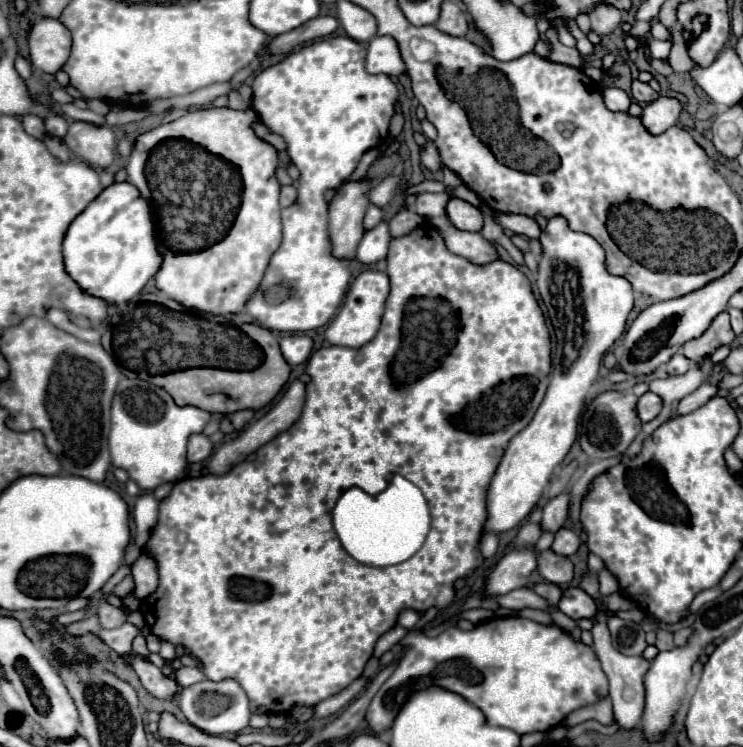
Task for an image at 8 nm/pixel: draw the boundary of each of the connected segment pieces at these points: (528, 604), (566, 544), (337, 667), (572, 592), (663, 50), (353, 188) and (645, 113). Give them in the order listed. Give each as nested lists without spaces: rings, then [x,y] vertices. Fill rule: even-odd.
[[[520,588],[520,590],[512,590],[504,596],[496,598],[500,602],[502,608],[510,608],[510,610],[524,610],[524,608],[536,608],[536,610],[550,610],[552,604],[548,600],[544,600],[542,596],[538,596],[532,588]]]
[[[560,528],[554,536],[554,542],[552,542],[552,550],[560,556],[572,556],[580,546],[580,538],[576,532],[568,530],[568,528]]]
[[[418,226],[414,232],[402,238],[394,238],[390,242],[386,272],[390,276],[392,290],[386,300],[386,310],[378,334],[360,348],[324,346],[316,350],[310,356],[306,368],[312,382],[306,386],[306,404],[300,420],[292,428],[276,436],[272,442],[258,448],[254,462],[240,462],[224,476],[206,474],[200,478],[186,478],[180,480],[180,484],[174,484],[172,494],[160,502],[158,526],[154,528],[146,544],[146,552],[156,558],[160,572],[158,590],[148,596],[140,606],[146,624],[160,640],[184,644],[184,648],[202,662],[208,680],[236,680],[248,694],[252,714],[290,714],[294,706],[316,706],[318,702],[338,694],[358,676],[362,676],[366,662],[372,658],[376,640],[396,624],[398,614],[402,610],[410,608],[416,612],[424,612],[436,604],[438,610],[444,610],[452,604],[456,596],[454,582],[472,576],[474,570],[484,562],[484,556],[478,550],[478,540],[482,536],[486,520],[488,484],[496,472],[496,466],[508,442],[532,420],[548,386],[548,374],[552,366],[550,334],[544,322],[544,314],[532,294],[530,282],[516,266],[504,262],[502,258],[488,264],[472,264],[470,260],[448,252],[436,228]],[[392,472],[402,472],[402,476],[408,476],[408,480],[412,480],[424,492],[432,514],[432,528],[422,548],[412,558],[396,566],[372,568],[356,562],[352,556],[348,556],[348,552],[344,552],[332,528],[332,504],[336,504],[340,492],[352,486],[362,488],[368,494],[382,492]]]
[[[568,588],[562,596],[562,600],[558,602],[558,608],[574,618],[574,620],[580,620],[580,618],[594,618],[598,614],[598,606],[596,602],[592,600],[592,596],[588,596],[582,588]]]
[[[652,40],[650,42],[650,52],[652,52],[652,58],[662,58],[662,60],[668,60],[668,54],[670,54],[670,42],[666,40]]]
[[[368,182],[344,184],[328,206],[328,236],[332,256],[354,260],[356,248],[364,236],[364,212],[368,206]]]
[[[658,98],[656,102],[650,102],[648,106],[644,106],[644,110],[640,114],[640,122],[650,134],[658,136],[658,134],[666,132],[670,126],[674,126],[678,122],[678,116],[680,116],[678,100]]]

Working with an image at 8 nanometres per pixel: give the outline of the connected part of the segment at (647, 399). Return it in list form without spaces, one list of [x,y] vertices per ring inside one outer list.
[[[646,392],[644,396],[640,396],[640,400],[638,400],[638,416],[640,416],[640,420],[642,422],[650,422],[650,420],[654,420],[658,414],[660,414],[660,410],[662,410],[662,398],[658,396],[658,394],[654,394],[654,392]]]

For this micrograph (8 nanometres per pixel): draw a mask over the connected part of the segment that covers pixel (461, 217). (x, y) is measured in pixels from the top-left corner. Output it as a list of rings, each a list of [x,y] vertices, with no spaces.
[[[452,198],[452,200],[448,202],[448,208],[446,208],[446,210],[448,210],[450,222],[452,222],[456,228],[460,228],[460,230],[470,230],[470,232],[480,232],[480,230],[482,230],[484,216],[482,216],[482,212],[480,212],[476,206],[472,206],[472,204],[464,202],[464,200]]]

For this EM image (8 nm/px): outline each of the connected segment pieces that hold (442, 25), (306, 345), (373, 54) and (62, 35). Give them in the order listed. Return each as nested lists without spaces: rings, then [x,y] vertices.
[[[444,2],[436,28],[444,34],[450,34],[450,36],[458,36],[458,38],[466,36],[466,32],[468,32],[466,12],[454,2]]]
[[[294,334],[294,336],[284,336],[280,340],[280,348],[284,358],[288,360],[290,366],[298,366],[308,360],[312,352],[312,338],[304,334]]]
[[[374,36],[370,40],[366,70],[370,74],[386,74],[386,76],[400,76],[406,70],[400,58],[398,44],[392,36]]]
[[[42,18],[32,26],[28,36],[32,66],[56,74],[70,56],[72,38],[68,28],[56,18]]]

